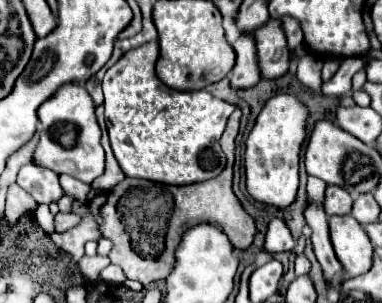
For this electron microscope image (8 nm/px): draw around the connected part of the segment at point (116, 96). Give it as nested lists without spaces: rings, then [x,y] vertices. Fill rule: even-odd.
[[[157,41],[131,49],[103,77],[105,123],[115,159],[125,177],[167,185],[191,185],[213,179],[225,167],[219,137],[235,107],[207,91],[169,89],[155,75],[157,55]]]

